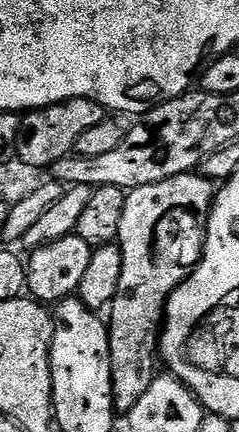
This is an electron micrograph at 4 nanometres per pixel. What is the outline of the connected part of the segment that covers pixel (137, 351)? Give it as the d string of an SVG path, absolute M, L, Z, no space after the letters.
M191 173L177 175L168 181L156 181L156 185L140 185L126 196L117 235L117 242L122 248L120 285L108 308L115 412L129 413L136 409L140 397L148 393L156 378L154 366L159 366L160 363L160 332L166 302L170 300L170 294L197 269L202 259L202 247L206 243L206 222L210 220L210 211L214 208L215 194L215 180L207 179L201 173Z

